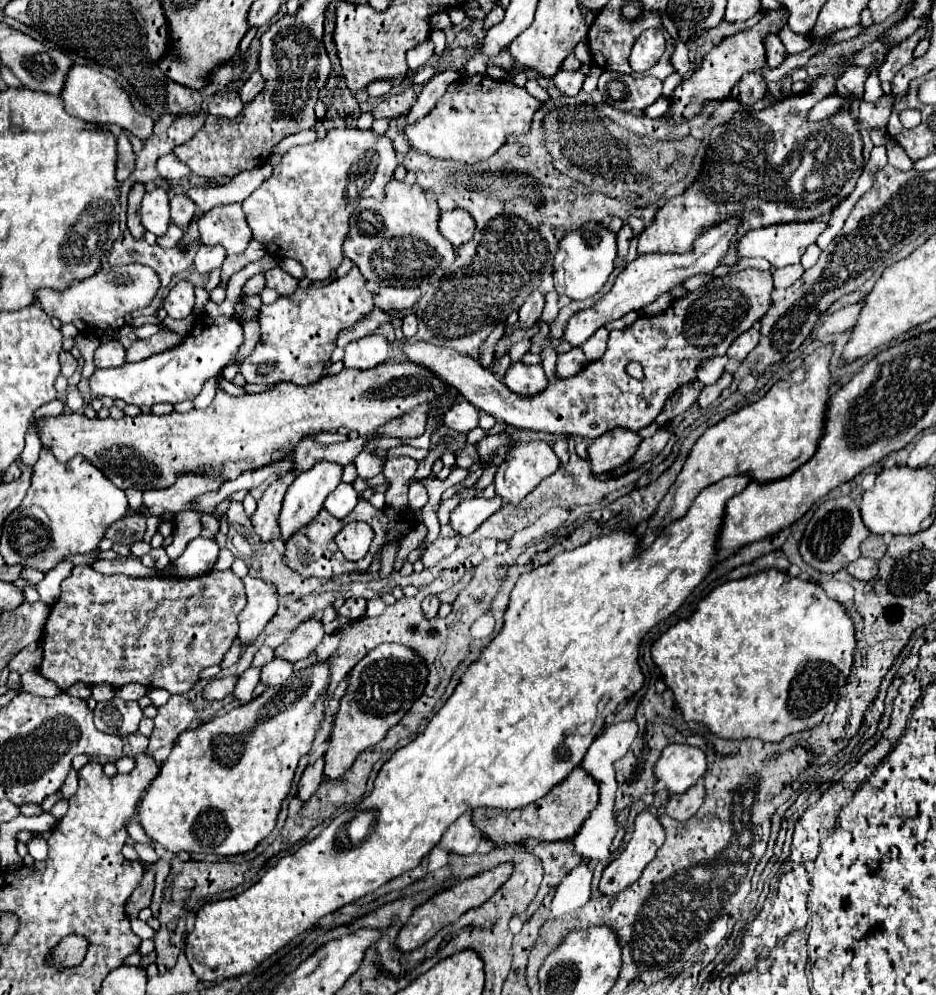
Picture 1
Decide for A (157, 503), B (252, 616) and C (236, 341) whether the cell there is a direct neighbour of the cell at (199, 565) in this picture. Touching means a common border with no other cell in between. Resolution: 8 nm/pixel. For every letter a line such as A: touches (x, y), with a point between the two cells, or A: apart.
A: apart
B: apart
C: apart

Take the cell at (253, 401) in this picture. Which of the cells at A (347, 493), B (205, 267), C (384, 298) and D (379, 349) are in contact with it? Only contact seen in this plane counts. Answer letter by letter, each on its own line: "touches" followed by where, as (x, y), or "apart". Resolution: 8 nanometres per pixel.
A: apart
B: apart
C: apart
D: touches (366, 368)

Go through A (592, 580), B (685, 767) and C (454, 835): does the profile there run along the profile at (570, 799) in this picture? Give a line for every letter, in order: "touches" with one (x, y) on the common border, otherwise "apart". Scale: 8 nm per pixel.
A: touches (527, 804)
B: apart
C: touches (474, 824)

